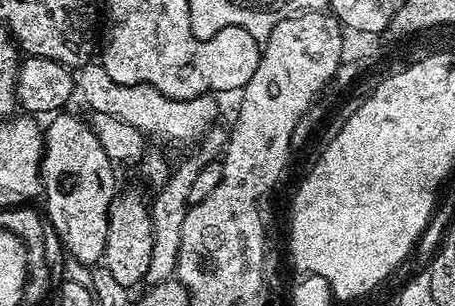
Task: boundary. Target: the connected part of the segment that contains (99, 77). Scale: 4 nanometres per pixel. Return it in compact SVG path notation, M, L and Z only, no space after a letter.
M92 61L77 71L77 95L88 103L88 108L97 113L109 113L109 117L121 117L129 121L139 131L150 133L157 131L171 139L198 140L206 130L216 124L219 115L219 103L214 94L198 95L192 99L174 99L167 97L146 83L137 85L117 85L109 73L105 73L102 62Z

